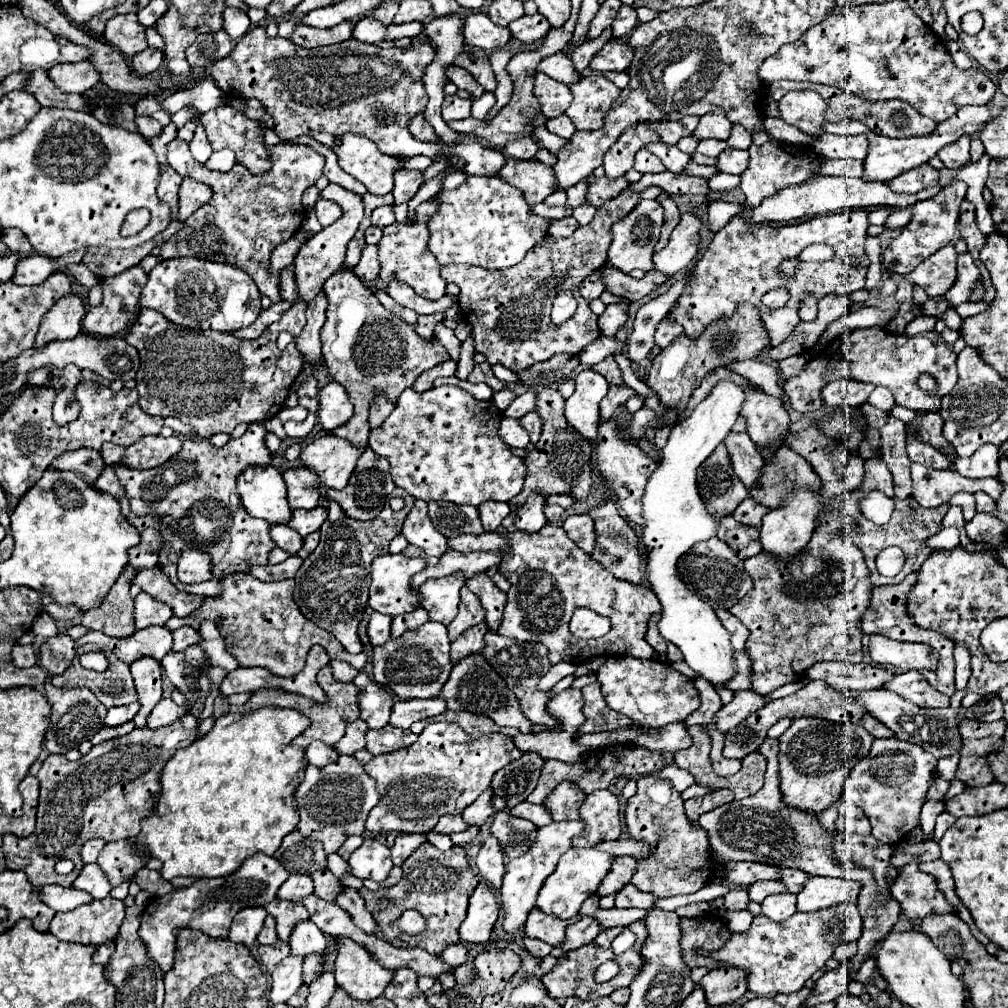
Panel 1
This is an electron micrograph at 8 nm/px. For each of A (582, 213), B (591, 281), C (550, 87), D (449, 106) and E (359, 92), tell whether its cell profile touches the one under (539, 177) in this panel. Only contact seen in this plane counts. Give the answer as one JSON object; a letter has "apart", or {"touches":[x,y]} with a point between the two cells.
{"A":"apart","B":"apart","C":"apart","D":"apart","E":{"touches":[502,165]}}

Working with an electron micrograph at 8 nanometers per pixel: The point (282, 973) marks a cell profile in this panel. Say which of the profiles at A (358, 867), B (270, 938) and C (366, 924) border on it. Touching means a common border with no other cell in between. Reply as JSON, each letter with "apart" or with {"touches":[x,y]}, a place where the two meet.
{"A":"apart","B":"apart","C":"apart"}

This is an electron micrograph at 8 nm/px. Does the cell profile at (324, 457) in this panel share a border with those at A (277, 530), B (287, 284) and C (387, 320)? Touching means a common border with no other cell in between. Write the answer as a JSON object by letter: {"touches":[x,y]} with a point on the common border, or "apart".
{"A":"apart","B":"apart","C":{"touches":[347,441]}}

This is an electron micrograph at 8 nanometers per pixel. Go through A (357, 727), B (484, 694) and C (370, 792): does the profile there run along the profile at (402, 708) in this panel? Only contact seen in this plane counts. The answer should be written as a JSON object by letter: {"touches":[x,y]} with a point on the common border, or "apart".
{"A":"apart","B":{"touches":[443,701]},"C":"apart"}

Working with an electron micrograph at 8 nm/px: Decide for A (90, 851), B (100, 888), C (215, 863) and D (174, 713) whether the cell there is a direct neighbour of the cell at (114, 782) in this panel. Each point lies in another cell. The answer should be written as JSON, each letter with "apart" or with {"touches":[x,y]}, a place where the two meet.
{"A":{"touches":[84,843]},"B":{"touches":[77,875]},"C":{"touches":[160,787]},"D":{"touches":[168,725]}}

